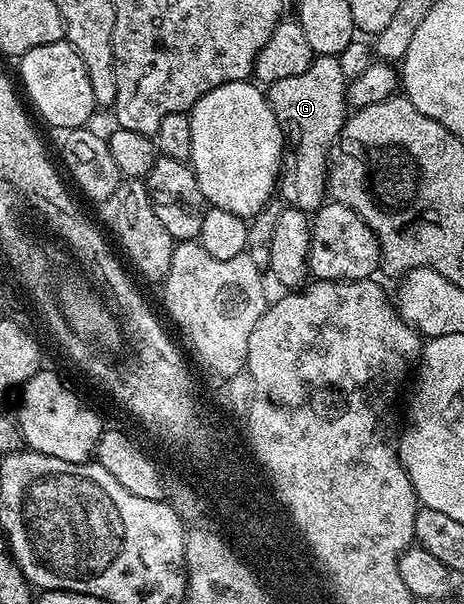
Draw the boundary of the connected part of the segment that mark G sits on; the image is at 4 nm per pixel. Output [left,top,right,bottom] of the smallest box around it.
[266,54,349,212]

